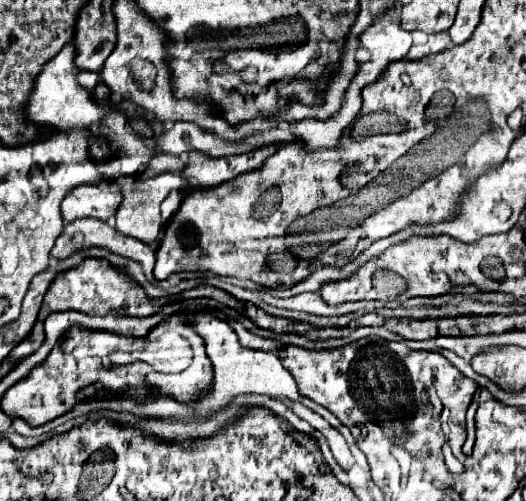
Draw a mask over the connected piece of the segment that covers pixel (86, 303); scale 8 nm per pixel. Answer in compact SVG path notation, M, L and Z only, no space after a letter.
M87 258L81 266L67 270L55 278L49 292L45 294L41 306L41 320L51 312L61 312L61 310L77 310L89 316L107 316L109 312L115 312L117 316L151 316L157 314L161 306L163 306L161 300L149 300L139 284L131 282L123 272L113 268L107 260Z

